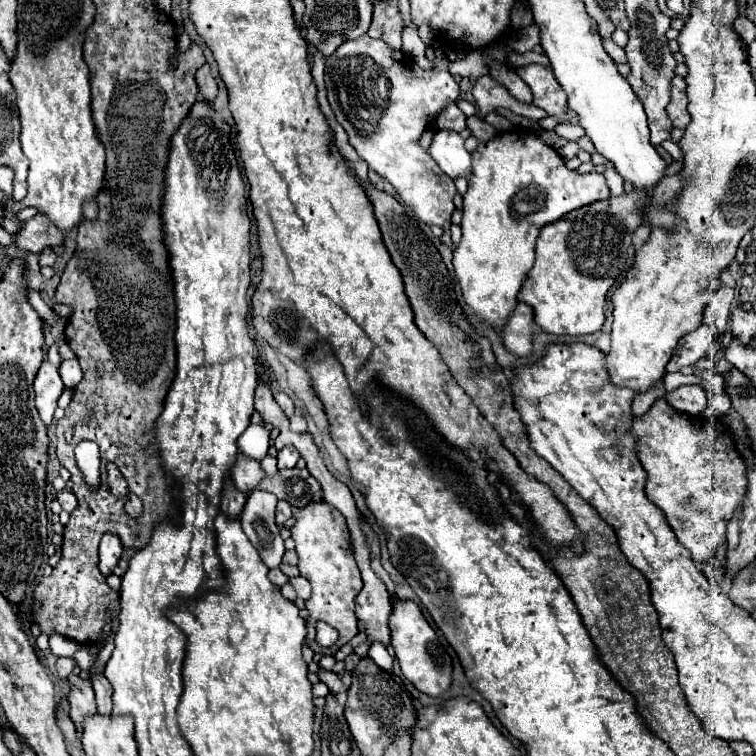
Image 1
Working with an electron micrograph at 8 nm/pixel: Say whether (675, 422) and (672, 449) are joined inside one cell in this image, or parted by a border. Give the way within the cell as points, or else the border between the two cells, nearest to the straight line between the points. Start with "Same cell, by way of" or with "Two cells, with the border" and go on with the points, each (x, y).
Same cell, by way of (680, 436)

